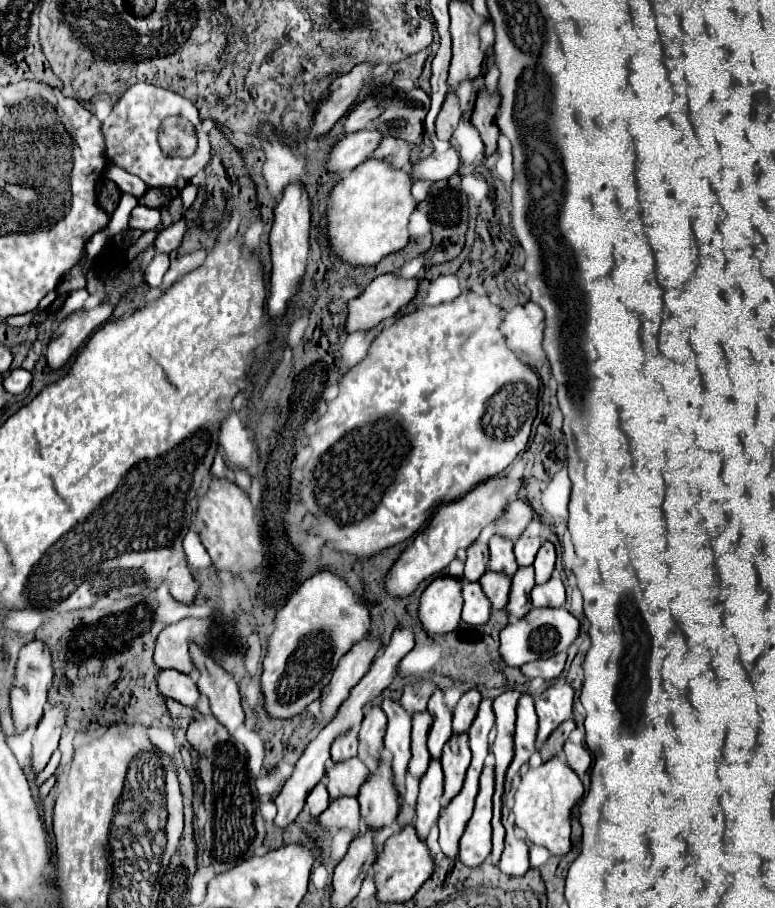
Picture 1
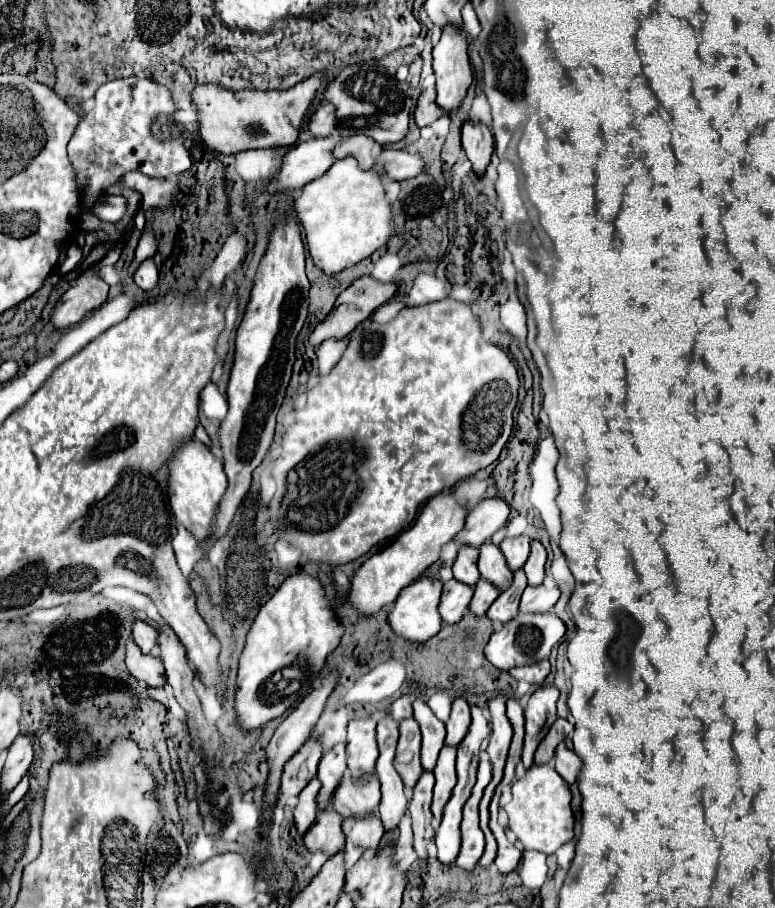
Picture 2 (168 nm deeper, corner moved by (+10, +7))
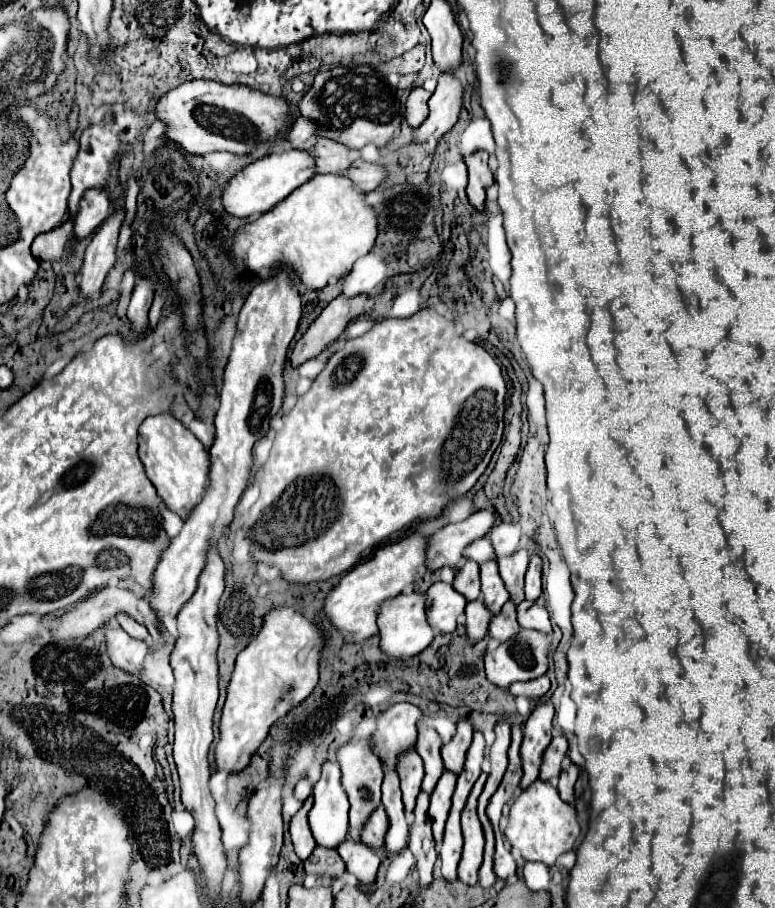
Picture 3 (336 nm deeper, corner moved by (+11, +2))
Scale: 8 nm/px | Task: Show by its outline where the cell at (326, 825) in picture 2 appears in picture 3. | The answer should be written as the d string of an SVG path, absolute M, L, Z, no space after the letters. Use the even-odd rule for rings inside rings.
M317 846L313 854L305 860L305 872L317 874L317 876L329 876L337 880L345 872L345 864L341 856L337 854L337 850L327 850L327 848Z

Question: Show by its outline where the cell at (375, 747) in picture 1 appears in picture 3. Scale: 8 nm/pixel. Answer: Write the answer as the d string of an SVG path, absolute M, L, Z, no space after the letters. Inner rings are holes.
M363 738L359 742L349 742L343 748L339 748L337 752L337 762L341 766L341 784L343 790L349 798L351 810L349 810L349 834L353 840L361 840L361 826L365 826L365 818L369 818L369 814L373 814L373 810L377 810L377 806L381 804L381 782L383 782L383 768L379 758L373 754L371 750L371 740Z

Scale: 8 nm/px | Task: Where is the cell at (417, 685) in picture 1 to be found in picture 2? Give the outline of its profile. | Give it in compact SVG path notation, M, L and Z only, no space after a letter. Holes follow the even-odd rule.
M400 695L400 697L392 703L390 715L392 715L396 721L402 721L402 719L410 717L410 715L412 715L412 697L410 697L410 695Z

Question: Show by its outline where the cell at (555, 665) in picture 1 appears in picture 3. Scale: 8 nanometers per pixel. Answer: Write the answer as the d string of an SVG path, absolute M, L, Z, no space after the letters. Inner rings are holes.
M539 676L529 682L515 682L509 686L509 692L513 696L527 696L527 698L541 698L549 690L549 678Z

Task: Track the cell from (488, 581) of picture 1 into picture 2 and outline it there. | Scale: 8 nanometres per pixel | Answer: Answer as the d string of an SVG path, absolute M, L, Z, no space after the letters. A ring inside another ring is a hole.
M484 577L478 579L478 583L474 587L474 597L470 601L470 611L476 613L476 615L486 615L488 607L496 601L496 597L500 593L502 591L496 585L490 585L490 581L486 581Z

